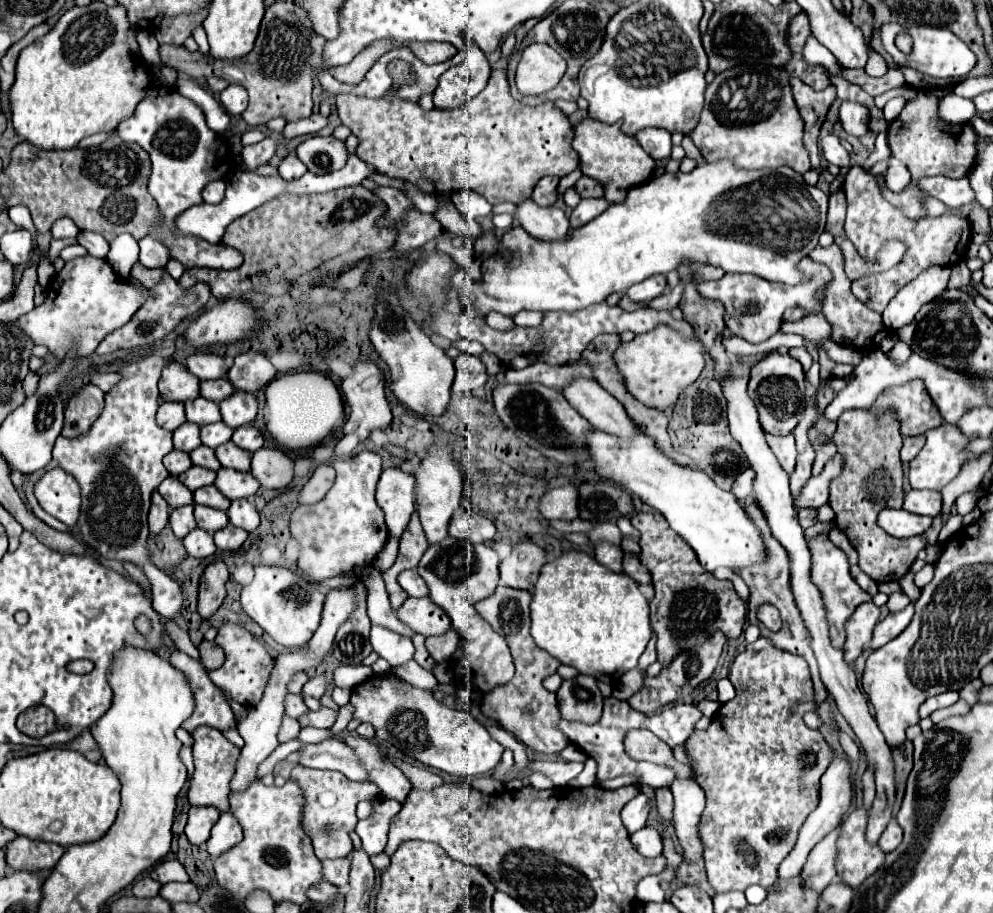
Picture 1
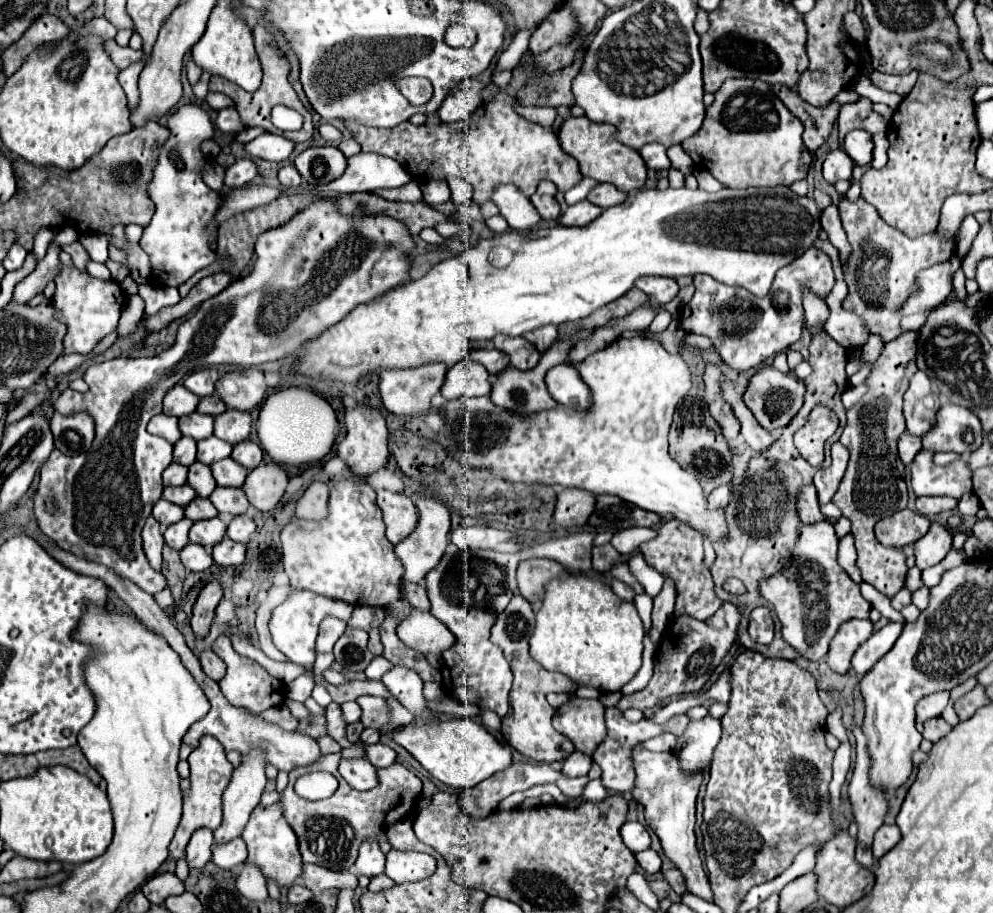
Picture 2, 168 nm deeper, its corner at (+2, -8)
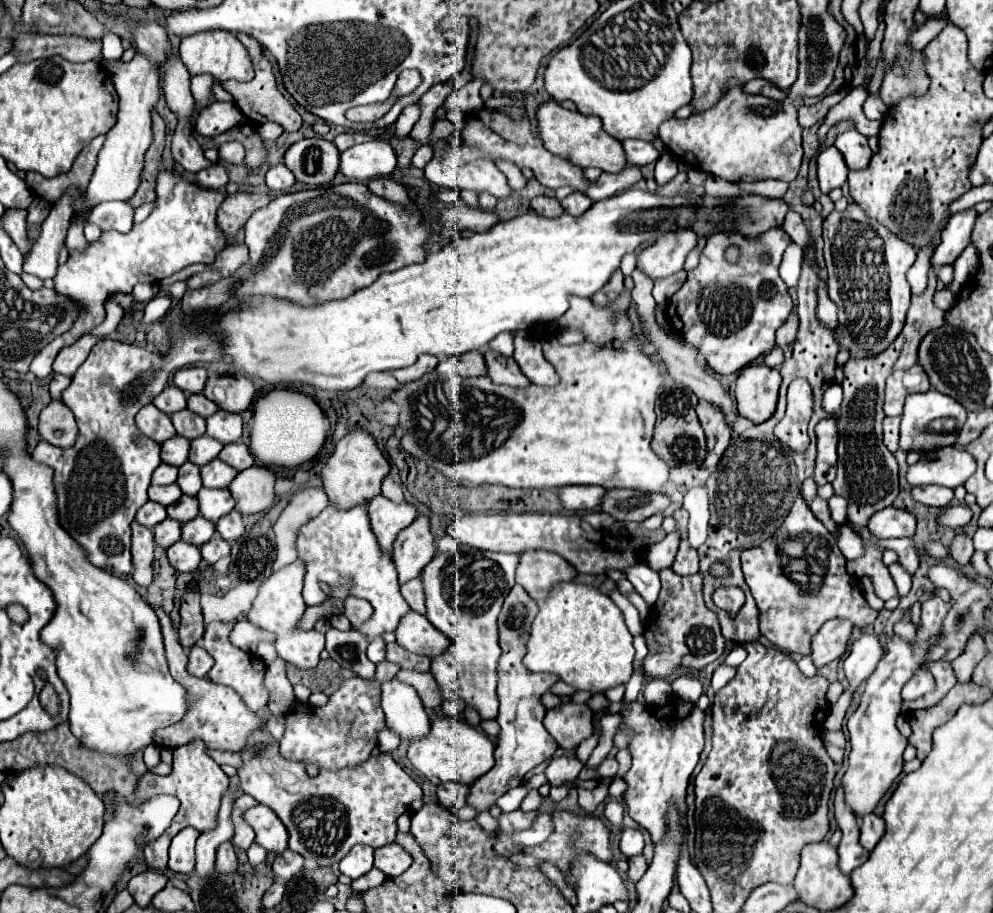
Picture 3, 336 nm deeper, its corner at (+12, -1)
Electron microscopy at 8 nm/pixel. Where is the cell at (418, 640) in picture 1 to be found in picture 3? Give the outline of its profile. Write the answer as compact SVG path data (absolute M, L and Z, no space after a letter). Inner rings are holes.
M401 669L395 677L401 679L401 681L407 681L411 687L415 687L417 693L419 693L419 697L423 699L425 707L437 707L437 705L441 705L443 699L441 699L437 681L433 679L431 673L419 673L419 671L413 671L413 669Z

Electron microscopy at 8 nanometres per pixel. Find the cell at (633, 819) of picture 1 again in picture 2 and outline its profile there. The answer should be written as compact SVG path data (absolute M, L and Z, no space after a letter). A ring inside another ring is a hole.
M625 822L623 828L621 828L621 836L623 836L623 842L625 846L637 854L637 852L643 852L651 846L651 838L649 838L649 832L639 824L639 822Z

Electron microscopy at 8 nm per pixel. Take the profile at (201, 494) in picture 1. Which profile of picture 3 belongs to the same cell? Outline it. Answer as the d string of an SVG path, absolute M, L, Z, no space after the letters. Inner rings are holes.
M181 495L179 501L175 501L175 505L167 507L167 513L171 519L177 519L181 523L191 521L195 515L199 515L199 503L195 501L195 497L189 495Z

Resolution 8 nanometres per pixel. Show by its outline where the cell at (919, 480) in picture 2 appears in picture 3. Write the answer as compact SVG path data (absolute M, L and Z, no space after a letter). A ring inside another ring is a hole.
M943 447L923 453L915 465L909 465L907 481L911 487L941 485L955 489L975 473L975 467L975 459L969 453L957 447Z

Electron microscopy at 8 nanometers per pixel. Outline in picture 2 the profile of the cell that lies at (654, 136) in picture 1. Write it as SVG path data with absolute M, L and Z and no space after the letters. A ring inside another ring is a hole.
M645 144L641 150L639 150L641 158L645 160L647 168L653 168L653 170L667 170L671 166L669 158L667 158L667 148L661 146L661 144Z

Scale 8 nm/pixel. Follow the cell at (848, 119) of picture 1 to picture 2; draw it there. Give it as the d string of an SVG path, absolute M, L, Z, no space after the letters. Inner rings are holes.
M851 130L843 140L843 150L853 158L855 164L865 166L873 160L873 140L867 130Z

